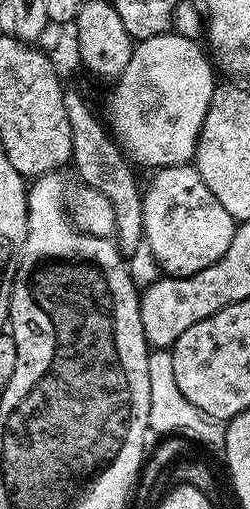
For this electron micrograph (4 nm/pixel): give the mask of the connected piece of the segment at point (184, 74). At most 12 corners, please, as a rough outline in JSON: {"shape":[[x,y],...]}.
{"shape":[[175,31],[137,41],[107,121],[138,166],[188,165],[214,62]]}

